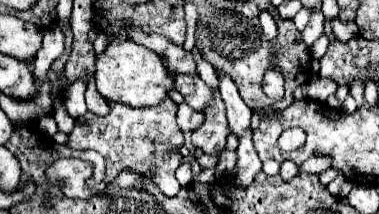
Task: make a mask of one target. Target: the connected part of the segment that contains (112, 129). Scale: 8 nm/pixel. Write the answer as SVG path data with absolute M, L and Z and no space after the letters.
M166 99L162 105L144 109L132 109L112 101L108 101L108 107L110 113L104 117L94 115L92 111L86 111L82 117L78 117L72 133L68 135L66 147L98 151L106 159L106 183L110 183L124 169L134 169L137 173L145 174L152 171L153 179L156 179L156 185L164 195L178 195L182 185L178 183L175 171L182 161L178 147L184 143L184 135L176 125L178 105L172 99Z

